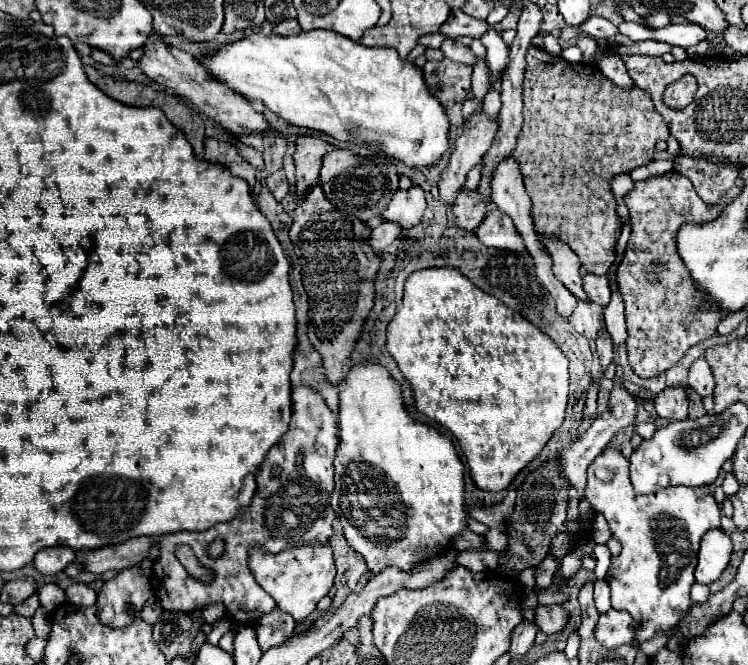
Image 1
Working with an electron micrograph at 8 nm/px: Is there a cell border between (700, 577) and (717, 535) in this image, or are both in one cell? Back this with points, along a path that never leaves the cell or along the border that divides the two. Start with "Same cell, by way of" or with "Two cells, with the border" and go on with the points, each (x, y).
Same cell, by way of (703, 577)

